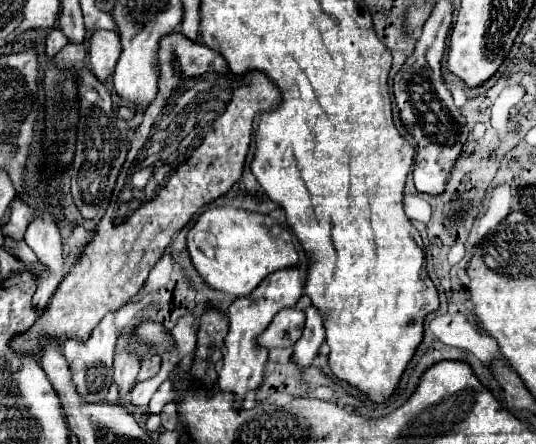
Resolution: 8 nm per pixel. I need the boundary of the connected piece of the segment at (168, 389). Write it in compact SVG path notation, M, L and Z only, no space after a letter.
M167 378L167 380L159 386L159 390L153 394L151 402L149 402L149 410L151 410L151 414L161 412L161 410L163 410L163 406L165 406L167 402L171 402L171 400L175 400L175 392L173 392L171 378Z

